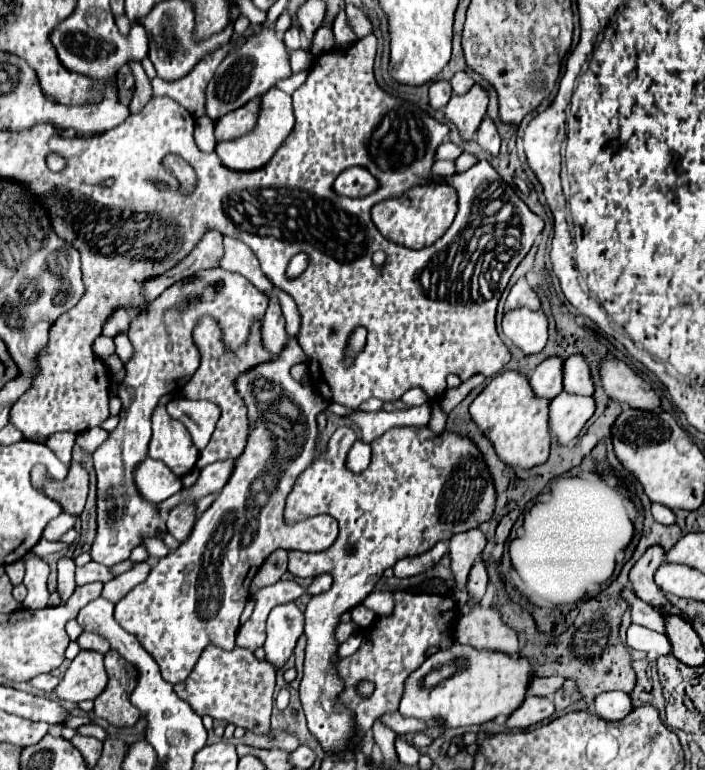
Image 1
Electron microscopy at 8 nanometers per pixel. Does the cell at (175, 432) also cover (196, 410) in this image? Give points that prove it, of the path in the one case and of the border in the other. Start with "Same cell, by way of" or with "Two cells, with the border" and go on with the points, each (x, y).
Two cells, with the border (166, 405), (167, 413), (173, 419), (185, 425), (187, 431), (191, 434), (195, 447), (200, 450)

